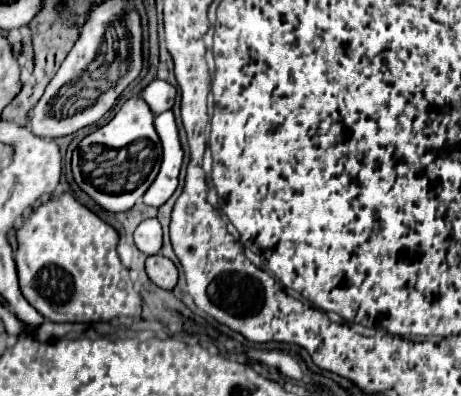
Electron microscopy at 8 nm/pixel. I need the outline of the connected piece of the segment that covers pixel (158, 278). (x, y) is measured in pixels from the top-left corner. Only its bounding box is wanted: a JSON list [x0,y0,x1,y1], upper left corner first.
[146,255,178,291]

